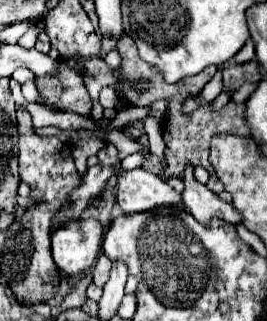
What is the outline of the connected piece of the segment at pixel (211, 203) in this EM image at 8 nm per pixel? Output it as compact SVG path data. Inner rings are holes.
M187 166L183 170L183 204L185 208L201 222L201 224L209 224L211 218L221 218L225 222L231 224L239 224L241 216L239 212L229 204L223 202L217 194L213 194L205 184L201 184L199 180L195 180L193 176L193 166Z

